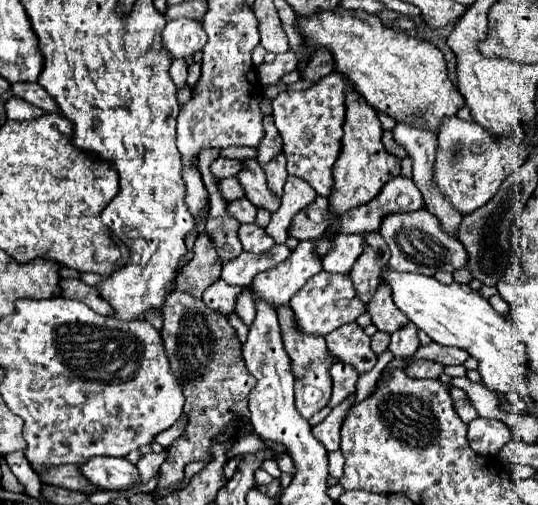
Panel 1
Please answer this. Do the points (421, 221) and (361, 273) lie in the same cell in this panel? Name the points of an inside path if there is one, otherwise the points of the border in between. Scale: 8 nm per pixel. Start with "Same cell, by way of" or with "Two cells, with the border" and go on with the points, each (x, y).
Two cells, with the border (379, 230), (380, 234), (384, 237), (384, 240), (386, 240), (391, 250), (391, 258), (387, 267)

